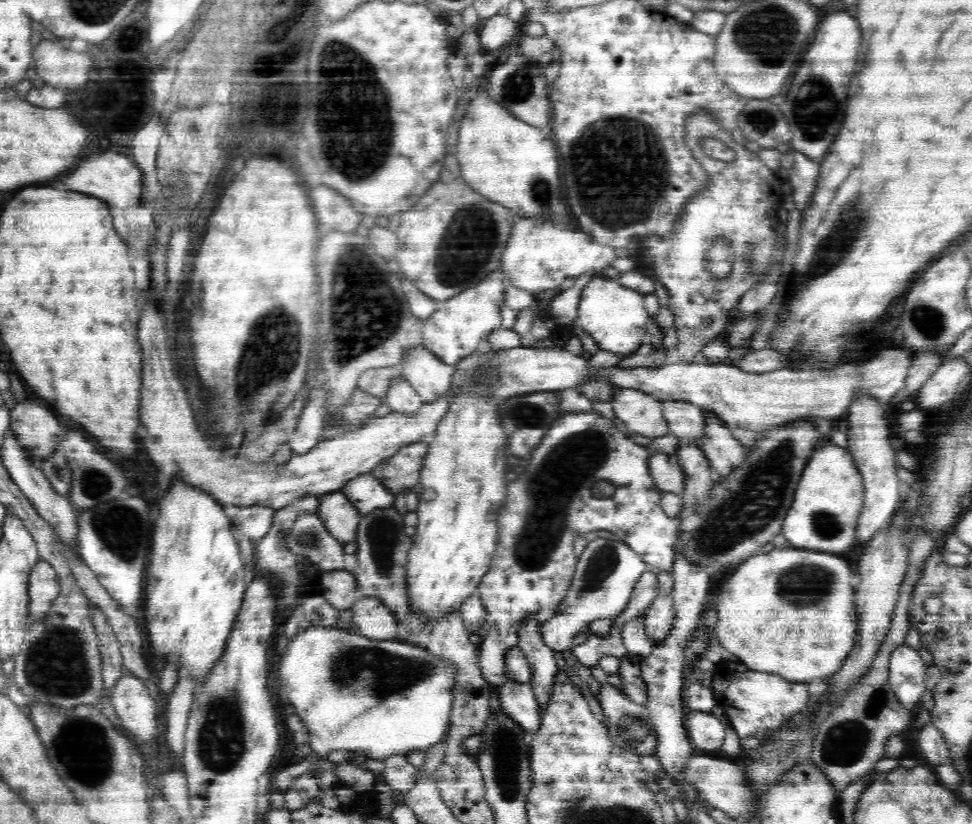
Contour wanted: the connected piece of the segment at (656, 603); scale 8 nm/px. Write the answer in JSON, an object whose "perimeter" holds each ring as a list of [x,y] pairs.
{"perimeter":[[[671,594],[658,595],[653,600],[651,608],[646,611],[646,616],[644,616],[644,628],[648,638],[662,641],[670,632],[674,618],[676,618],[672,606],[674,606],[674,600]]]}

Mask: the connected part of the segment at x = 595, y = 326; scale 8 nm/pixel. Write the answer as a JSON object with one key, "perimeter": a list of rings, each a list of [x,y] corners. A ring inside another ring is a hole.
{"perimeter":[[[594,273],[582,290],[576,320],[580,328],[592,336],[599,350],[626,358],[642,351],[647,344],[646,326],[650,317],[643,303],[643,293],[622,286],[617,279]]]}

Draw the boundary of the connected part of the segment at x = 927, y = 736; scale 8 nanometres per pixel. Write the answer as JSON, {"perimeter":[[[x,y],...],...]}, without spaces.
{"perimeter":[[[931,722],[918,730],[916,736],[908,736],[910,742],[917,744],[920,753],[932,766],[950,765],[950,750],[943,734]]]}

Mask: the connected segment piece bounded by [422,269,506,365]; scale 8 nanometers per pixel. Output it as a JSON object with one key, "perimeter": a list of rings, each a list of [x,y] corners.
{"perimeter":[[[498,269],[472,288],[449,298],[448,302],[443,301],[440,310],[424,320],[422,344],[442,362],[450,365],[459,363],[466,355],[483,345],[488,334],[502,327],[500,306],[504,302],[504,290],[504,274]]]}

